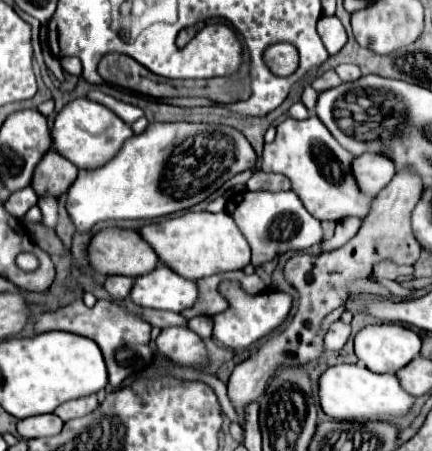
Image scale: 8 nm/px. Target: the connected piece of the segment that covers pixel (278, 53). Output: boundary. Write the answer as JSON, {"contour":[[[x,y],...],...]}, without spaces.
{"contour":[[[278,43],[270,46],[264,54],[266,64],[270,64],[272,72],[278,76],[292,74],[298,67],[299,54],[294,46],[288,43]]]}

